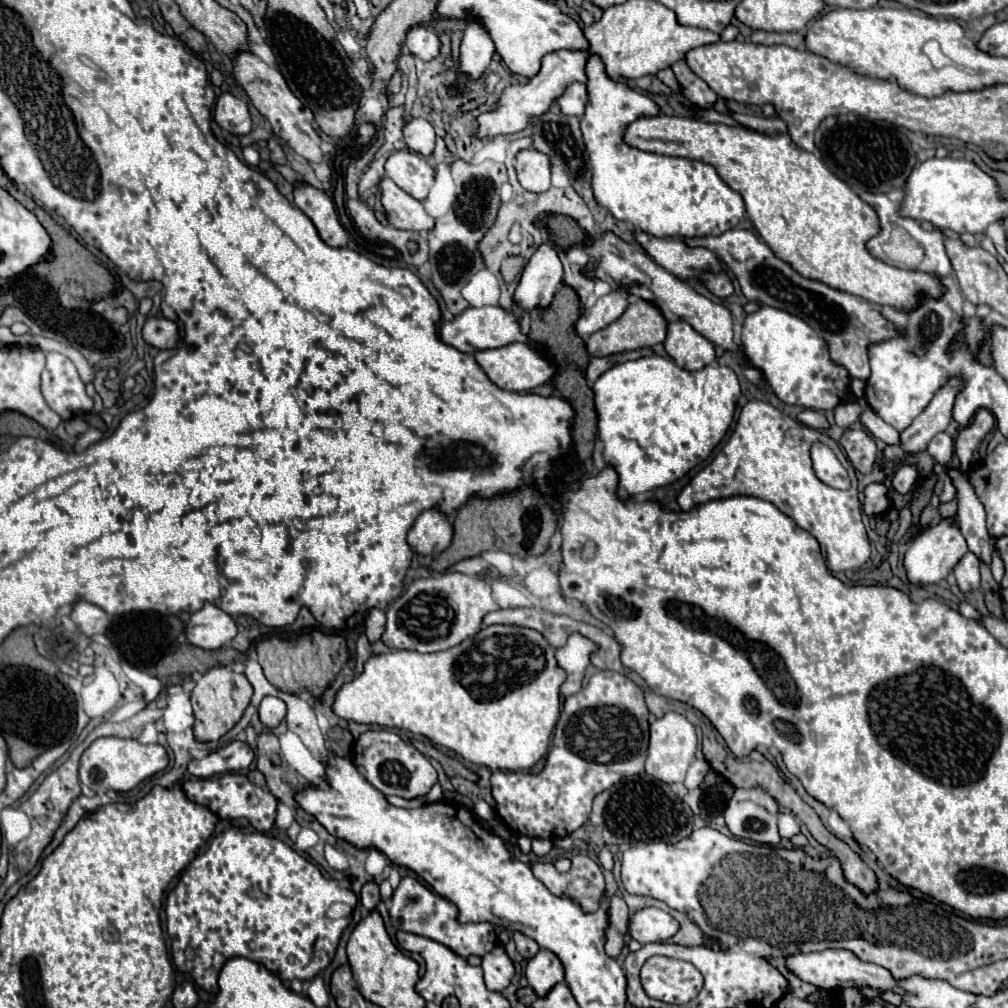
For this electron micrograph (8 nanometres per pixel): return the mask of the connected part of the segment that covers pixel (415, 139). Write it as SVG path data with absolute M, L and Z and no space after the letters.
M426 119L408 121L402 129L402 135L404 135L404 143L410 151L416 151L424 157L430 157L434 153L436 135L434 135L434 127Z

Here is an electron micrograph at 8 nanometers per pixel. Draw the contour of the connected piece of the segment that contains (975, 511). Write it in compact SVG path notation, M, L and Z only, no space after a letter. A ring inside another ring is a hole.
M934 463L932 469L936 475L938 473L948 473L948 477L952 479L952 485L956 487L956 501L958 501L958 527L968 543L968 549L972 553L976 553L982 561L990 563L990 535L986 529L986 511L984 505L980 503L980 499L976 497L976 491L972 487L972 483L964 477L962 471L958 469L946 469L940 463Z

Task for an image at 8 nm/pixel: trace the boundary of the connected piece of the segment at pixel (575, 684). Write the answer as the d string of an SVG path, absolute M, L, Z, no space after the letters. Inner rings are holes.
M562 647L562 649L556 649L556 659L558 659L560 667L568 673L568 679L560 687L560 693L564 697L578 693L580 691L580 685L582 685L584 671L590 665L590 659L586 655L586 649L582 651L582 649L576 649L576 647L574 649L572 647Z

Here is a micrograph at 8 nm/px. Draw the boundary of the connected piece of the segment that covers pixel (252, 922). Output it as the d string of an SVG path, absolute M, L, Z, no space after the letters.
M228 827L212 839L206 853L198 855L186 867L178 885L166 899L166 929L172 939L174 961L208 993L218 991L218 971L230 957L252 959L276 973L282 981L312 979L332 961L338 947L338 931L342 935L350 923L348 917L334 921L326 917L328 907L336 901L354 907L356 895L350 889L342 889L336 879L326 879L316 865L298 855L284 841L264 833L248 835L238 827Z

